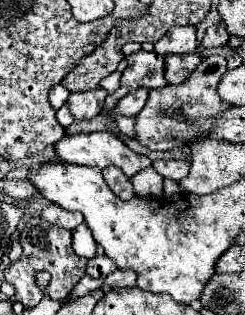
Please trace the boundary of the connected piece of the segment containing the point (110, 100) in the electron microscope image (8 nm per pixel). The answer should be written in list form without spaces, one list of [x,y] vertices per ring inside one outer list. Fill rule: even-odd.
[[[139,50],[131,56],[127,56],[127,62],[129,62],[129,66],[125,68],[125,72],[121,76],[121,86],[119,86],[119,90],[115,90],[107,96],[103,112],[111,110],[131,90],[137,90],[137,88],[155,90],[155,88],[167,86],[165,58],[161,54]]]

